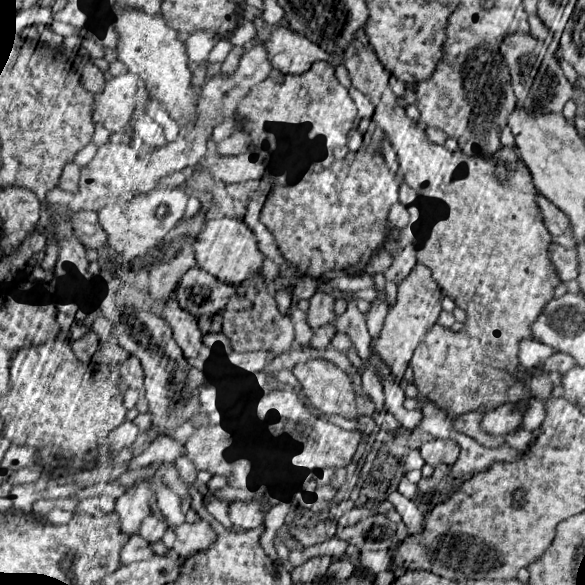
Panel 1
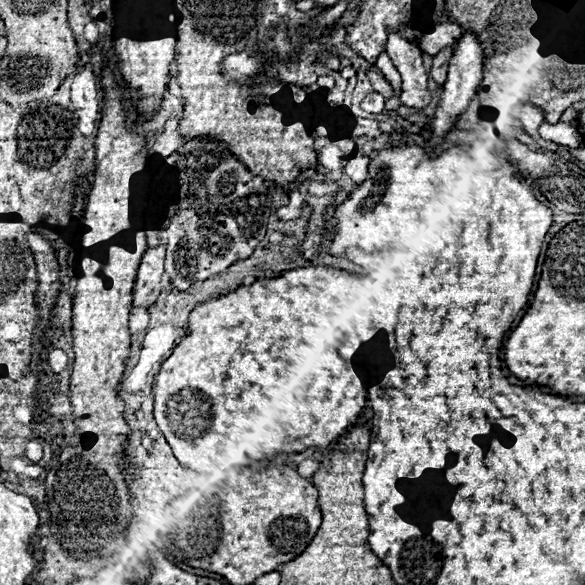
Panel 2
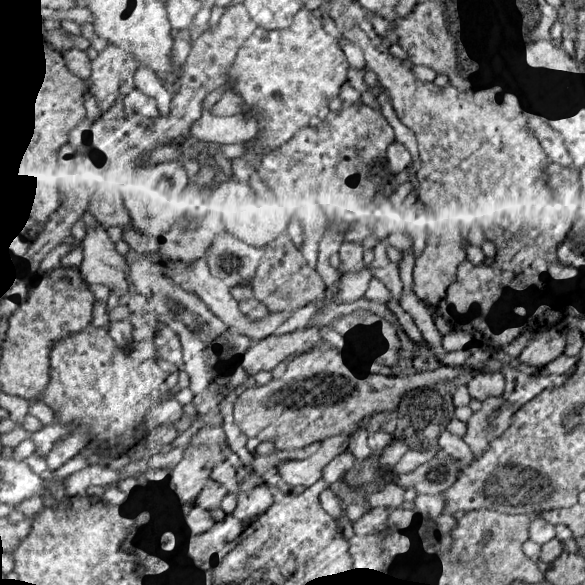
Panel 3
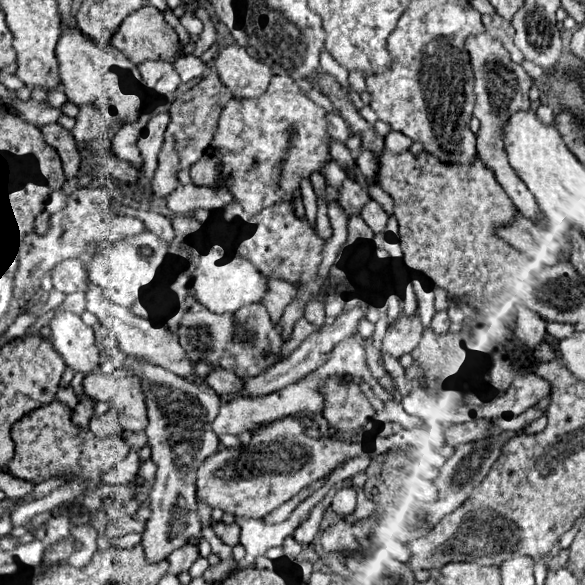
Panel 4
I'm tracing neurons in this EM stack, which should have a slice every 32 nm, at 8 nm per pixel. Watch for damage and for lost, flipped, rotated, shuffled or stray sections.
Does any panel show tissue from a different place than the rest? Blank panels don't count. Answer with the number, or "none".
2

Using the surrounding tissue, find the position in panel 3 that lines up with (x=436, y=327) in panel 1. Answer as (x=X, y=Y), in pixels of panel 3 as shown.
(x=466, y=264)

